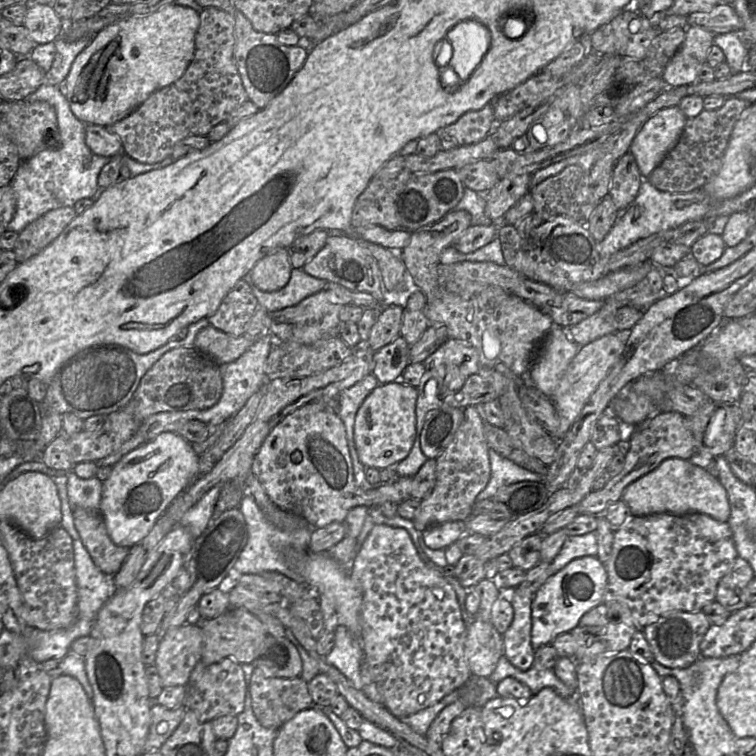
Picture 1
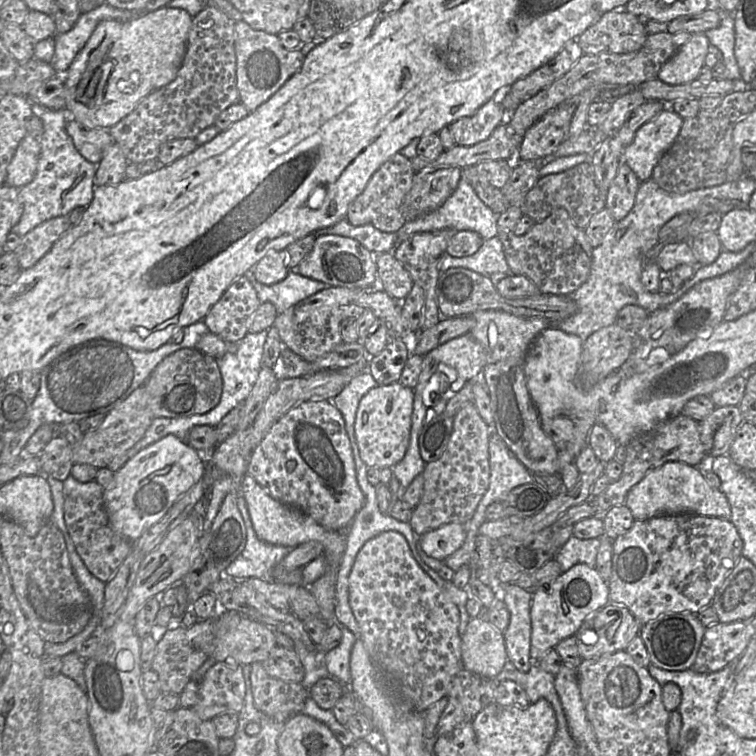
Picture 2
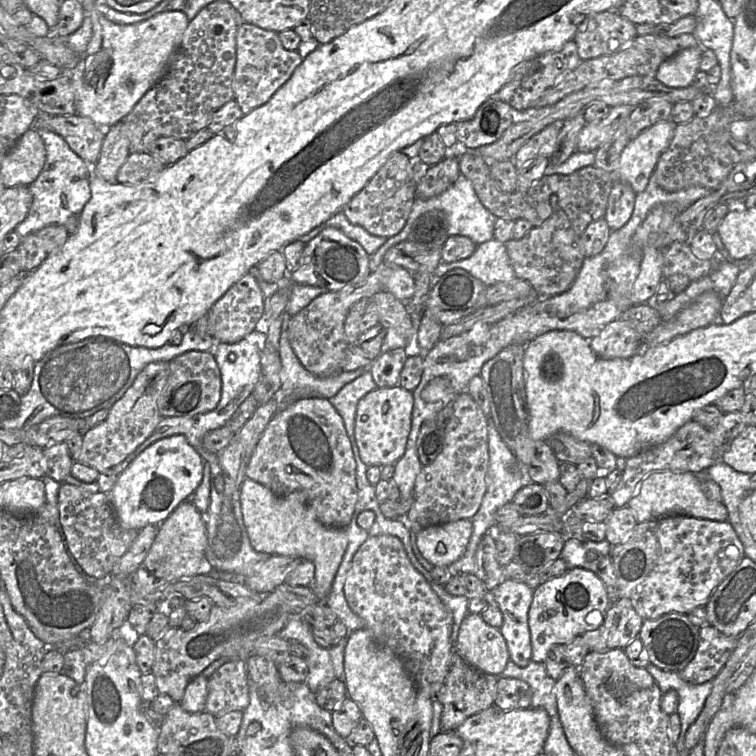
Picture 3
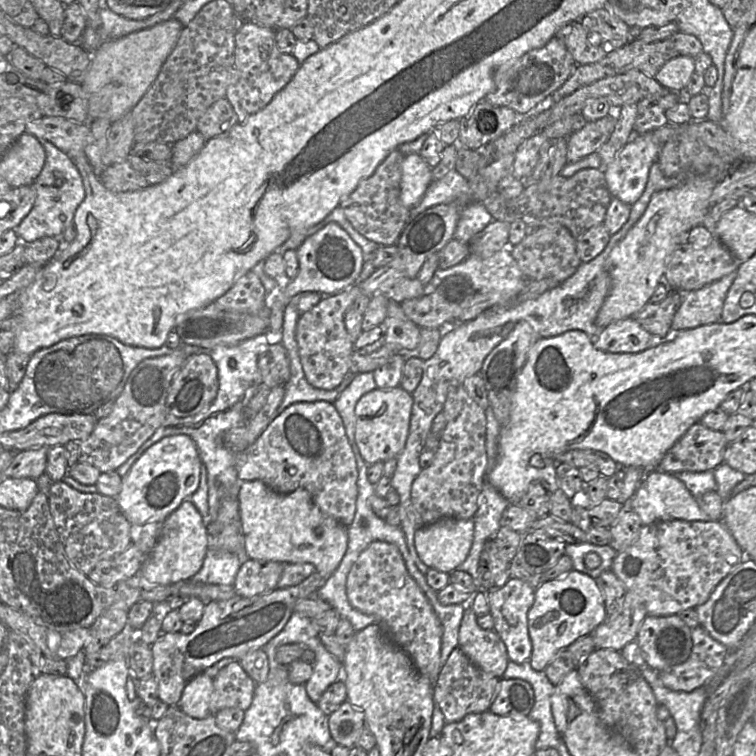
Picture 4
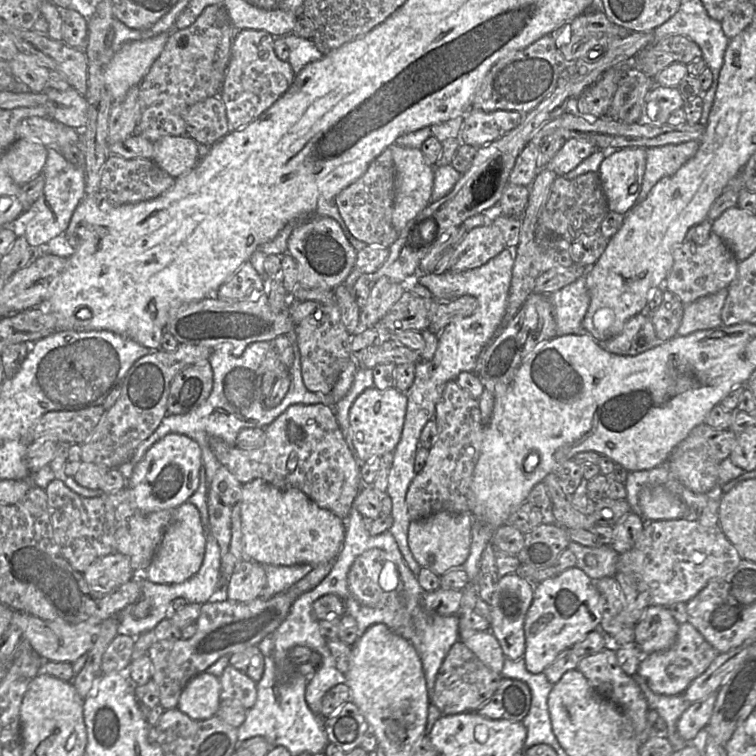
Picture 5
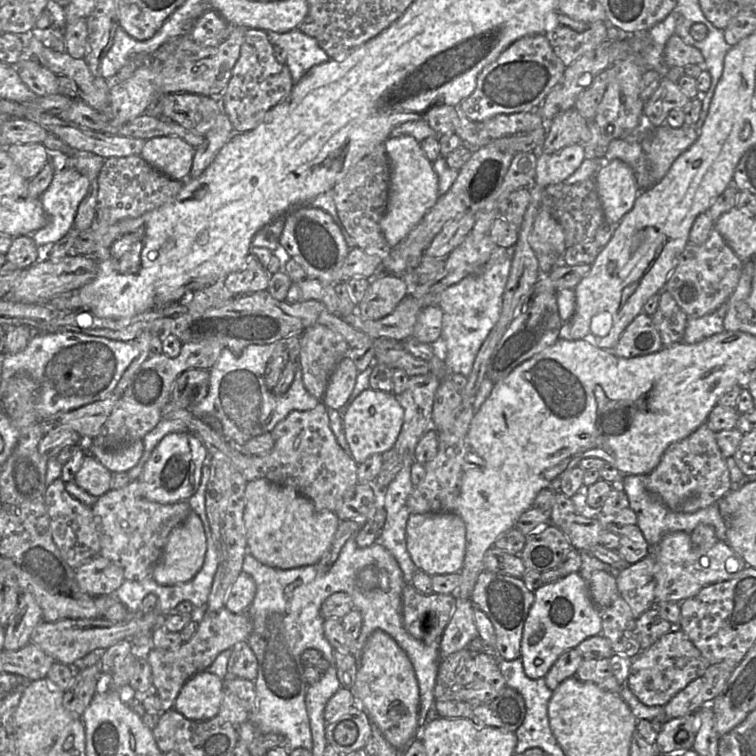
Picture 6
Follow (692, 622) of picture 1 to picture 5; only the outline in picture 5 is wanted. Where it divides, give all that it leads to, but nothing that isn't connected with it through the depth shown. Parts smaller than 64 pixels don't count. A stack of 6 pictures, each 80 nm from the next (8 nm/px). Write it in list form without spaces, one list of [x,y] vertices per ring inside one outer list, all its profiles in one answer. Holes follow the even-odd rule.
[[[648,606],[635,625],[635,644],[643,656],[670,649],[676,642],[679,624],[664,606]]]

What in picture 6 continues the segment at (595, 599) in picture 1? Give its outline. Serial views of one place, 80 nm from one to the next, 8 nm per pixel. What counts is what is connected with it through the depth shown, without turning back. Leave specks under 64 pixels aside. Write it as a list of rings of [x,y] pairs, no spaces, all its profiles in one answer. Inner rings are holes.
[[[572,572],[556,582],[543,584],[534,592],[534,602],[523,627],[521,659],[526,676],[531,679],[544,678],[562,653],[599,634],[600,610],[592,602],[587,582],[579,572]]]

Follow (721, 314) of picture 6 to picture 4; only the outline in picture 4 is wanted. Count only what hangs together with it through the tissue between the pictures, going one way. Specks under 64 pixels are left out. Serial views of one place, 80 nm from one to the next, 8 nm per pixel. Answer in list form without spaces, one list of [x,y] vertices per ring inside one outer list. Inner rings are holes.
[[[736,271],[700,289],[681,292],[681,303],[672,321],[671,334],[719,322],[735,277]]]

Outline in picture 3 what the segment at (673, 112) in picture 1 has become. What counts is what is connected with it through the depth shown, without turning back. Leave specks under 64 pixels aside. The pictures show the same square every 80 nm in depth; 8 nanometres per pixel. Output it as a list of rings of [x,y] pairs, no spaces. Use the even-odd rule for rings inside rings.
[[[662,120],[644,129],[631,139],[621,152],[614,182],[628,183],[636,194],[642,192],[662,152],[670,145],[678,124]]]

